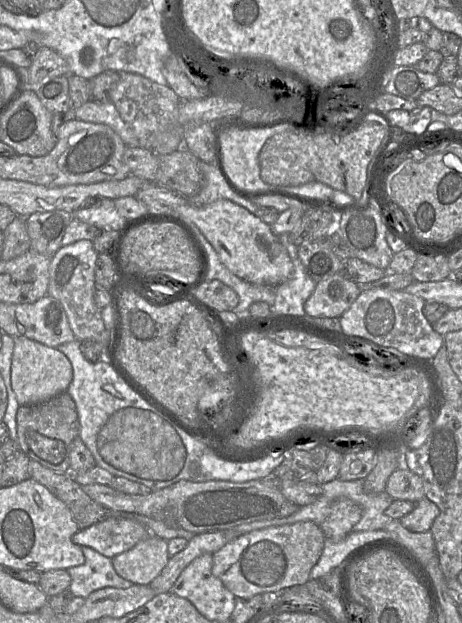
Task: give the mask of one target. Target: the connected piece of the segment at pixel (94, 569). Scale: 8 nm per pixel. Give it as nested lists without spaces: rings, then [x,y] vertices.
[[[80,546],[85,556],[82,565],[67,569],[71,576],[69,590],[73,596],[87,598],[92,592],[105,587],[129,588],[135,584],[122,578],[113,566],[112,558],[106,557],[88,546]]]

